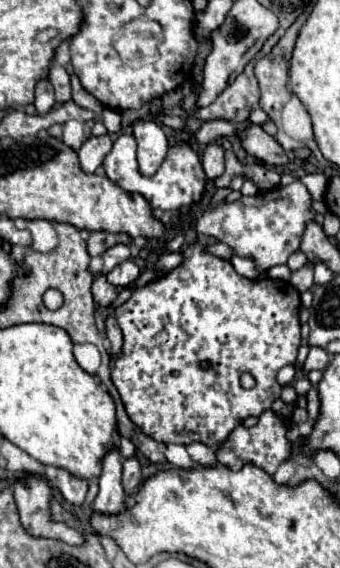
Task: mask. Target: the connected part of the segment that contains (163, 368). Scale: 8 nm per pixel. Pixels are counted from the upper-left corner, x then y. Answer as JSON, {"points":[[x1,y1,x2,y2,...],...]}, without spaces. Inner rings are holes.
{"points":[[191,244,189,248,183,250,181,266,177,266,169,274,165,274,165,276,161,276,161,278,157,278,157,280,153,280,153,282,149,282,145,286,133,288,131,298,115,308,117,322,119,322,121,330,123,330,123,348,121,348,119,356,111,358,109,366,111,366,111,380,113,380,115,388,121,394,121,400,125,404,125,410,127,410,129,418,147,436,155,438,157,442,163,442,163,444,183,444,183,446,193,444,193,442,201,442,201,444,205,444,209,448,217,448,235,430,235,426,239,426,249,416,259,416,261,412,269,410,271,404,281,396,281,384,277,384,277,372,283,366,287,366,287,364,295,364,297,350,301,346,299,308,301,308,299,292,295,290,295,286,291,282,273,280,273,278,249,280,245,276,239,276,229,260,223,260,223,258,217,258,217,256,209,254,203,244],[243,372,251,372,253,378,255,378,255,386,251,390,243,390,241,384,239,384,239,378,241,378]]}

